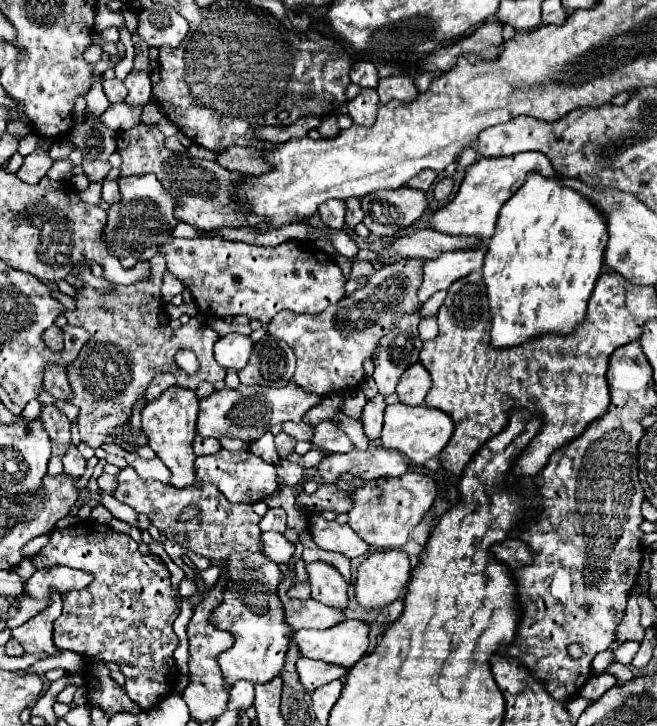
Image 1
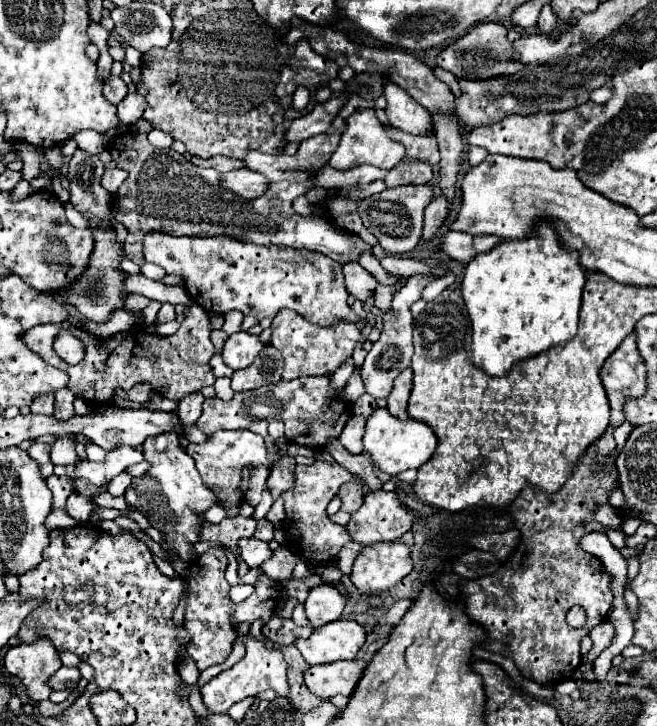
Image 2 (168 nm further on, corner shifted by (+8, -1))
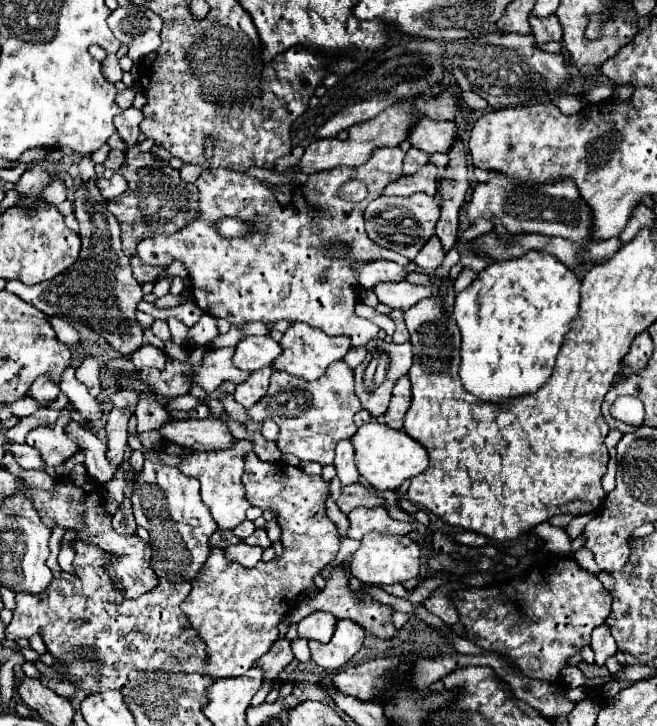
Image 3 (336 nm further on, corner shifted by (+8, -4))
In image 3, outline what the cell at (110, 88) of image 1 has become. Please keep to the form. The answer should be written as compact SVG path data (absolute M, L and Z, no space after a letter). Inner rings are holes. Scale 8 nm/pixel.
M125 88L123 92L117 92L117 96L115 96L115 104L119 106L119 108L129 108L131 104L133 104L133 98L135 98L135 92L133 90L129 90L129 88Z

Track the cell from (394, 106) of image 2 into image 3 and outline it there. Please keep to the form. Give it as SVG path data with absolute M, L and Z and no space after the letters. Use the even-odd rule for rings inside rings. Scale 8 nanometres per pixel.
M429 116L417 118L417 122L411 126L407 140L413 148L419 148L427 154L433 152L447 152L457 136L455 122L437 122Z

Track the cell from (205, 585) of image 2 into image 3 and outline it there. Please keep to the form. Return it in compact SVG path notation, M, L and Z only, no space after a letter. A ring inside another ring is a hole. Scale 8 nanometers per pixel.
M249 454L249 458L245 458L243 484L253 506L275 510L277 524L283 530L283 556L273 558L267 564L259 562L255 568L243 568L241 564L227 562L221 548L211 548L201 574L191 580L193 588L181 608L205 642L205 676L213 680L241 676L257 664L277 640L277 624L283 614L299 602L299 598L313 586L313 578L323 566L333 562L339 552L337 528L325 516L329 482L321 476L305 474L301 468L283 462L269 464L259 460L257 454Z

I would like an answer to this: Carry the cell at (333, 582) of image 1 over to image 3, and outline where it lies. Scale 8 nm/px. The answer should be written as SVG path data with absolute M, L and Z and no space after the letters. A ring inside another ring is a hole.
M313 612L309 616L305 616L299 624L297 624L297 632L299 636L307 638L307 640L319 640L319 642L329 642L329 638L333 636L337 618L329 612Z

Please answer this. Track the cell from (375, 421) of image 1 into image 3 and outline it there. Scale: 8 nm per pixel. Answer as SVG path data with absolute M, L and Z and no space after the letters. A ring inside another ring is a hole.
M349 438L341 440L335 448L335 468L337 468L337 478L341 480L341 486L353 484L359 478L357 466L355 466L355 450Z

